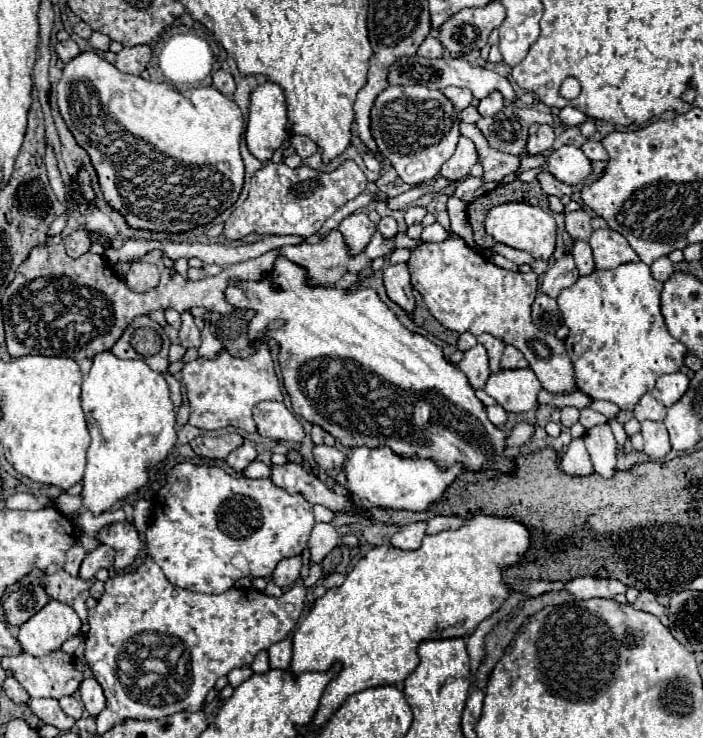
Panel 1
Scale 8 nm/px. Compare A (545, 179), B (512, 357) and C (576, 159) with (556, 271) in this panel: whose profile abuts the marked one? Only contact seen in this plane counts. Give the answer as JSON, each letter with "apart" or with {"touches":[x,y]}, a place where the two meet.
{"A":"apart","B":"apart","C":"apart"}

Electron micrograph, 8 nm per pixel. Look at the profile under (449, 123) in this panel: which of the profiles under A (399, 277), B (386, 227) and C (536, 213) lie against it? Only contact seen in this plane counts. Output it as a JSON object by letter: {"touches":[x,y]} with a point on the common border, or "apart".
{"A":"apart","B":"apart","C":"apart"}

